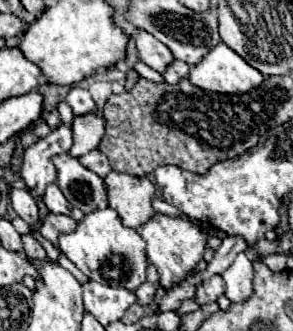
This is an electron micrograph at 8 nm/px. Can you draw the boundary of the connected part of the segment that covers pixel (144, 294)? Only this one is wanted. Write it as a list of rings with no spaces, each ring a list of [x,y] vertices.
[[[146,282],[146,284],[142,284],[138,290],[136,290],[136,296],[138,296],[138,302],[142,304],[142,306],[148,306],[152,300],[154,300],[154,294],[156,294],[156,288],[158,288],[158,284],[150,284],[150,282]]]

